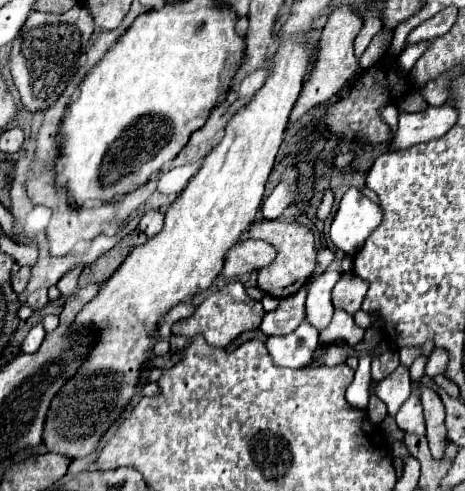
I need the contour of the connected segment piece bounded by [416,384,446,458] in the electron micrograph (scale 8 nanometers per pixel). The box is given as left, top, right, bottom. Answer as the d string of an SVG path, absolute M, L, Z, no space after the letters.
M416 384L418 388L422 388L420 392L420 402L424 408L424 420L426 420L426 438L432 450L434 458L440 458L444 452L444 444L446 444L446 426L444 426L444 404L440 400L440 396L424 384Z

